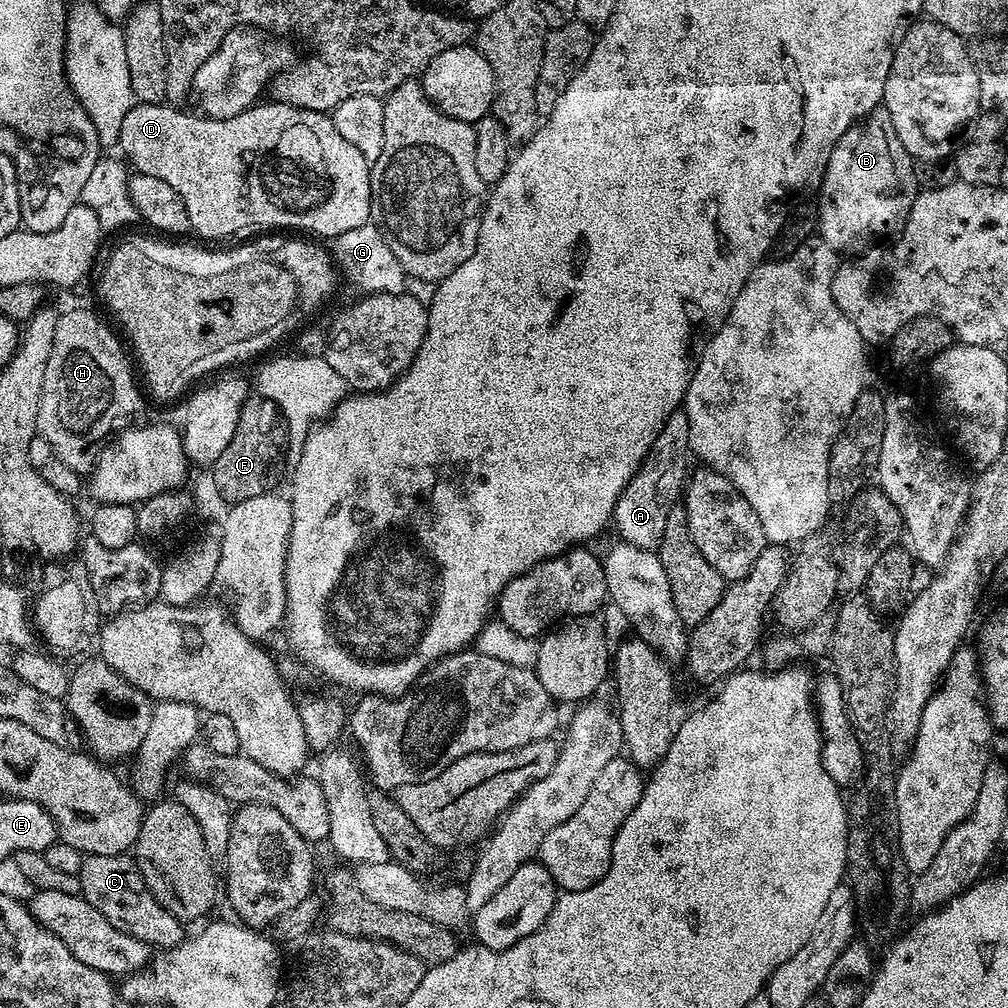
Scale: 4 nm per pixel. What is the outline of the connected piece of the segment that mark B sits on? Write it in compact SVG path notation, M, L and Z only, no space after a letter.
M883 106L875 108L860 123L854 124L850 130L846 130L846 134L842 134L842 138L830 154L830 162L826 166L823 178L820 179L818 189L820 195L818 235L838 254L859 253L883 241L880 240L883 236L895 237L903 229L914 206L917 191L917 165L895 134L894 122L891 121L886 108Z

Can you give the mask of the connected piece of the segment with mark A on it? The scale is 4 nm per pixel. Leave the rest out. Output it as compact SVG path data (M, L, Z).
M677 410L666 418L660 433L654 438L642 466L630 478L626 490L618 498L616 508L612 512L614 528L620 534L619 539L626 544L639 548L655 549L662 538L662 530L666 530L666 518L670 510L681 499L689 475L690 461L690 422L682 410Z

